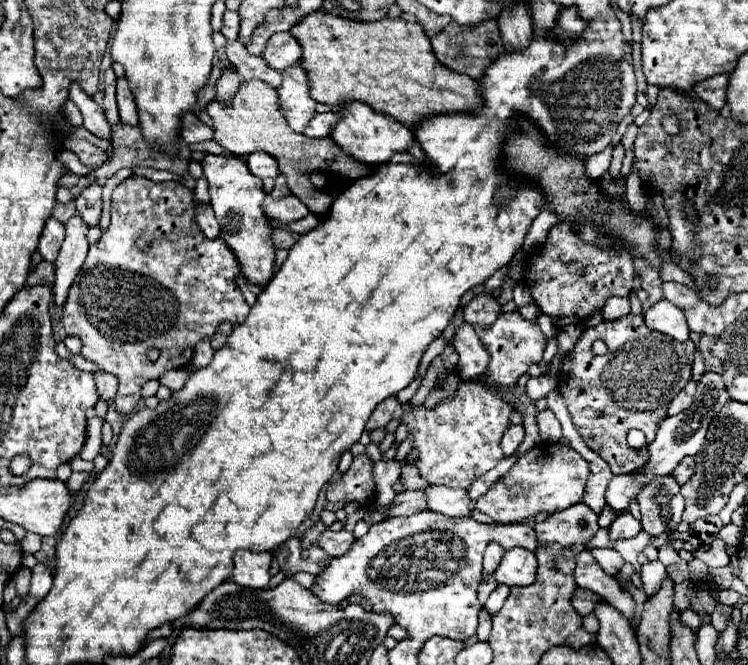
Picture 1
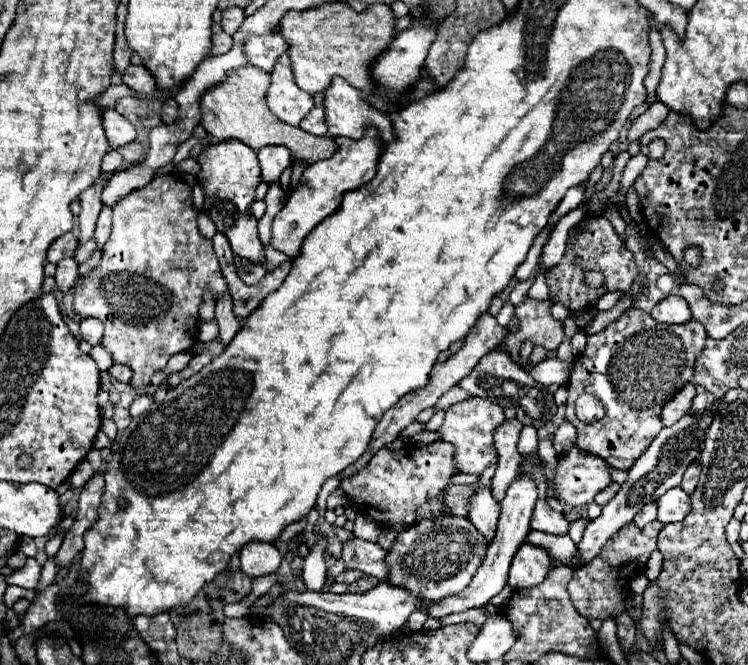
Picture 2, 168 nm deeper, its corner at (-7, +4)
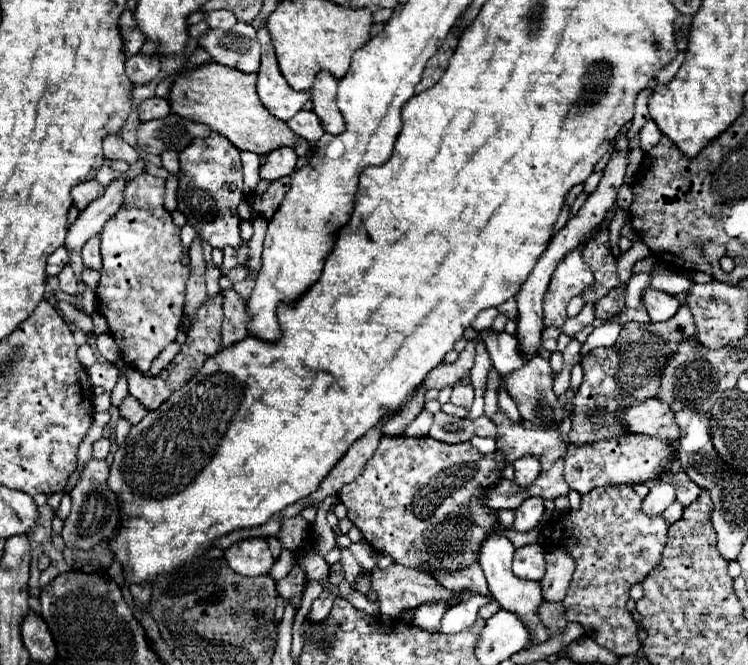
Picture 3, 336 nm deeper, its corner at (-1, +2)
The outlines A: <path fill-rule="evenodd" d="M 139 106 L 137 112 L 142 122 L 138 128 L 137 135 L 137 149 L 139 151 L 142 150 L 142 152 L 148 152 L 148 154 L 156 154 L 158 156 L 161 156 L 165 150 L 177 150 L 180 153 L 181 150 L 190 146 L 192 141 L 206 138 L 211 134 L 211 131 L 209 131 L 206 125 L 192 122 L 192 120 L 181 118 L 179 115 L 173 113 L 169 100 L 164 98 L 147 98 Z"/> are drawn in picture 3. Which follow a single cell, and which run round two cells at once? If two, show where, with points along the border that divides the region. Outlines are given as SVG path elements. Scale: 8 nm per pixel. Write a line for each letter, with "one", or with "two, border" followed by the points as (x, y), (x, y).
A: two, border (170, 110), (162, 118), (154, 118), (142, 123)

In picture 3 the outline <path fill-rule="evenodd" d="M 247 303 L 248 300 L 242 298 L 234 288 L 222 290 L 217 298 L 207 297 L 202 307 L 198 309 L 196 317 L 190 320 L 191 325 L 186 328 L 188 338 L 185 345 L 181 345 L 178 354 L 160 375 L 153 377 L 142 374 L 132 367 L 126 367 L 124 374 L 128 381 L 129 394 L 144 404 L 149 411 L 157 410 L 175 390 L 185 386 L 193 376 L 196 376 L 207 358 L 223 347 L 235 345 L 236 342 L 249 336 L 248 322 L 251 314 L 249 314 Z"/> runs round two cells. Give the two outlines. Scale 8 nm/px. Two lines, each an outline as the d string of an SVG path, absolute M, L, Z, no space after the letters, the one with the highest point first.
M226 288L222 295L222 347L235 345L249 336L248 322L251 314L248 311L248 300L242 298L234 288Z
M222 295L217 296L217 298L206 298L202 307L198 309L196 317L190 320L191 325L186 328L188 338L185 341L185 345L181 345L178 354L168 364L168 367L162 370L160 375L153 377L142 374L132 367L126 367L124 374L126 374L125 377L128 381L129 394L144 404L149 411L157 410L161 404L170 398L175 390L178 390L181 386L185 386L193 376L196 376L207 358L223 349L221 342L222 322L224 318L222 301Z

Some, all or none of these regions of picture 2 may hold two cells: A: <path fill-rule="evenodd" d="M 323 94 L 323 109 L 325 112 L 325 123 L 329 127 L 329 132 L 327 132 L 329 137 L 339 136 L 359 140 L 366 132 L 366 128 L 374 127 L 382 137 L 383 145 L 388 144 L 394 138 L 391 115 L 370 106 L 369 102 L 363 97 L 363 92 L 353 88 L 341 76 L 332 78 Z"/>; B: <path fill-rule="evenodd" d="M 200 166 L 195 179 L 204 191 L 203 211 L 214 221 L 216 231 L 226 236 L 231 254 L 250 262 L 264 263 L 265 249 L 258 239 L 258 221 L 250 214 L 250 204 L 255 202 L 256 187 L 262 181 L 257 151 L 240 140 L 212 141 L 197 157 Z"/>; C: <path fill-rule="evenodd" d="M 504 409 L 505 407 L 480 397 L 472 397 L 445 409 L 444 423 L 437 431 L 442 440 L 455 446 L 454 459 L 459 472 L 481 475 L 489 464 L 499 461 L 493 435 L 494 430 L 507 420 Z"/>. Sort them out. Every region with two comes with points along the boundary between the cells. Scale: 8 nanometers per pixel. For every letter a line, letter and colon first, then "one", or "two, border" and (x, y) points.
A: one
B: one
C: one

